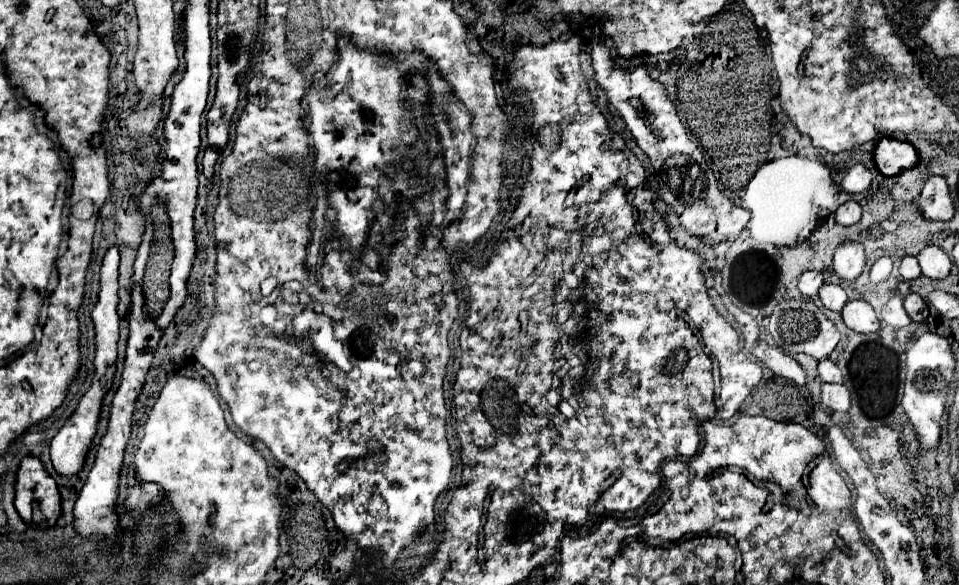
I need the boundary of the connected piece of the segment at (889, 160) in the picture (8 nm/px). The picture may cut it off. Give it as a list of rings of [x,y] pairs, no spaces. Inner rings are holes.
[[[881,138],[875,148],[875,162],[881,174],[897,176],[899,172],[913,168],[919,162],[919,154],[911,144],[893,138]]]

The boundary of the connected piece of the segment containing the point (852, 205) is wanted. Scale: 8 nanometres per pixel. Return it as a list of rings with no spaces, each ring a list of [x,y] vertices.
[[[849,200],[845,204],[841,204],[835,212],[835,218],[841,226],[851,226],[857,224],[861,220],[861,204],[855,200]]]

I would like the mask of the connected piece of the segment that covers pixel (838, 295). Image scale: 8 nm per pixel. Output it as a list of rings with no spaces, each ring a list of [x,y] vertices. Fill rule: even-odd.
[[[823,284],[819,288],[819,298],[829,310],[841,310],[847,304],[847,294],[839,284]]]

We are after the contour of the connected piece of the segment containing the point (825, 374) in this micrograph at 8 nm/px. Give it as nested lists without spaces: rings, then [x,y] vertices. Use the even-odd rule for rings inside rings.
[[[829,358],[819,362],[819,376],[823,382],[843,382],[843,374],[835,366],[835,362]]]

